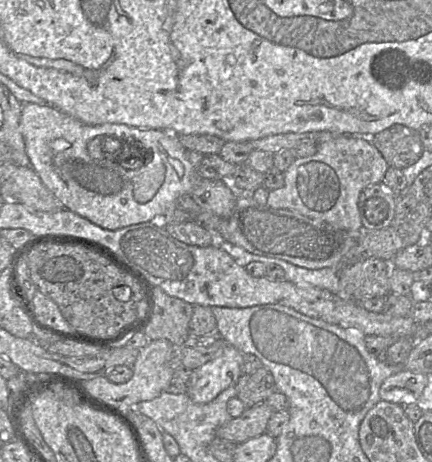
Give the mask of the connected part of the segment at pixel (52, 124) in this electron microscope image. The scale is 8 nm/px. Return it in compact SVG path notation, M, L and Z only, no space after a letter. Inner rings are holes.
M26 103L22 105L22 112L20 116L20 128L22 131L22 135L25 141L25 150L26 154L30 160L30 166L37 172L39 175L42 183L47 187L47 189L52 192L52 194L60 201L61 205L72 211L77 213L78 215L88 219L92 223L108 230L116 230L120 228L124 228L131 225L137 225L141 223L148 223L148 222L156 222L158 220L163 220L165 217L170 217L171 212L173 212L178 207L178 199L182 196L189 195L192 191L199 185L201 180L203 179L194 169L193 165L187 158L187 149L181 144L179 137L171 132L163 131L160 129L140 129L132 126L128 126L125 124L115 124L115 123L105 123L100 125L88 125L82 123L81 121L68 116L61 112L59 109L52 107L52 106L42 106L34 103ZM97 145L97 149L101 152L101 157L94 157L90 155L88 148L92 151L93 147ZM145 155L151 157L151 159L155 159L155 162L161 162L164 164L166 168L165 179L163 184L158 189L157 193L154 197L146 202L140 203L134 199L133 196L133 183L132 180L129 178L129 170L135 170L135 165L137 164L138 160L145 158ZM124 156L130 156L134 159L134 163L132 159L124 161Z

